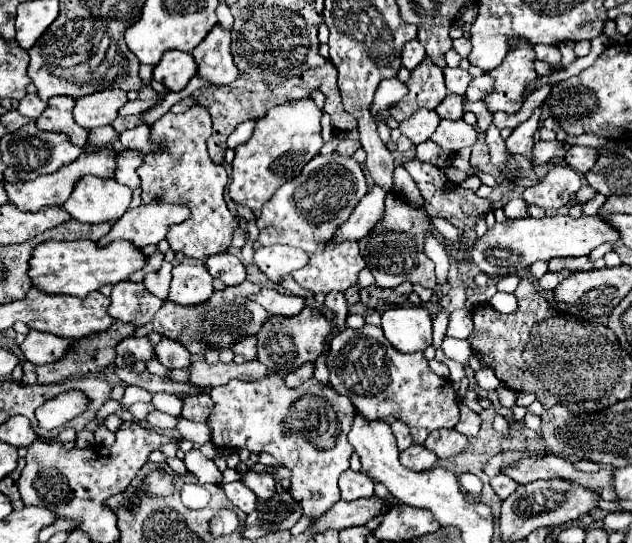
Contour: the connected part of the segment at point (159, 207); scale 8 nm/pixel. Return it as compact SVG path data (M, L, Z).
M160 199L142 203L134 209L128 209L122 219L112 225L110 233L98 241L98 245L106 247L118 239L132 241L140 249L150 243L156 245L166 237L172 223L182 223L188 217L190 209L186 203L164 203Z

